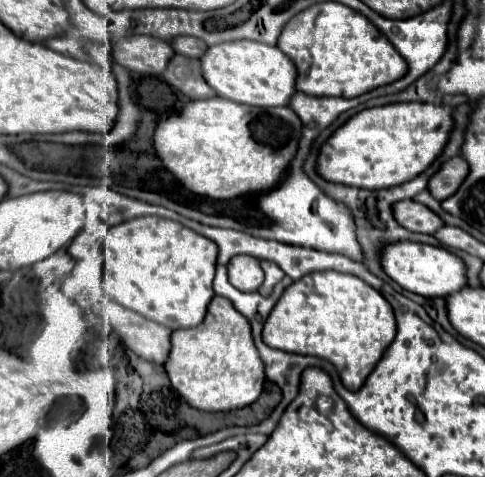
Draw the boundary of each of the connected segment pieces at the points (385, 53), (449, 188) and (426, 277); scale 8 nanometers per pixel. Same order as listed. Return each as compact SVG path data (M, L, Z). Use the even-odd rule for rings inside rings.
M326 1L308 7L286 23L278 47L296 63L298 91L316 97L358 97L376 87L398 81L406 73L406 61L374 23L362 13Z
M454 157L450 161L446 161L440 171L430 179L428 183L428 191L438 199L444 201L450 195L454 195L458 191L458 187L464 183L468 175L468 163L462 157Z
M392 243L382 251L382 267L390 279L402 289L418 293L422 297L448 297L466 287L466 265L464 261L444 247L422 245L422 243Z

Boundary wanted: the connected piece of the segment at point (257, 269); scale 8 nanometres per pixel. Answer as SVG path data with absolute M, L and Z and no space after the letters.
M236 255L228 263L228 279L240 291L256 291L264 283L264 271L256 257Z

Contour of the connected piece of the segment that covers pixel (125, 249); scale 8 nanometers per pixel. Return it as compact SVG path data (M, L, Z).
M136 217L130 221L122 221L108 229L104 239L104 291L122 307L132 309L146 319L162 323L164 327L182 329L182 327L196 327L202 323L208 303L214 297L212 279L216 267L218 245L204 235L184 227L178 221L164 219L164 217Z

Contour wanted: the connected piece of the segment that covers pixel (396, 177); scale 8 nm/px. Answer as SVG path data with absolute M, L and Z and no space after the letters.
M392 103L384 107L364 109L356 113L346 125L336 129L324 143L318 157L318 173L334 183L346 183L350 187L354 185L362 189L386 189L398 183L406 183L406 179L414 179L416 175L424 173L432 165L432 161L442 155L448 143L448 133L454 129L452 113L452 107L432 103Z

